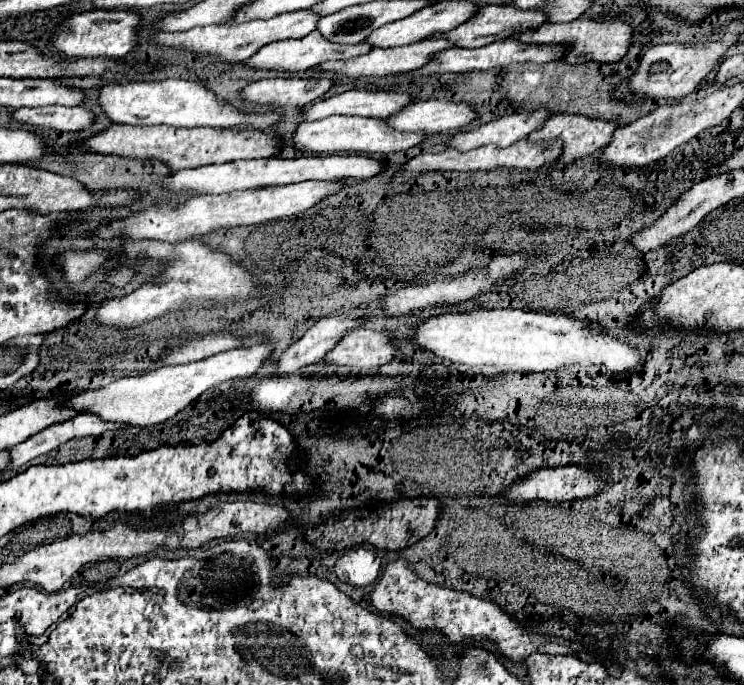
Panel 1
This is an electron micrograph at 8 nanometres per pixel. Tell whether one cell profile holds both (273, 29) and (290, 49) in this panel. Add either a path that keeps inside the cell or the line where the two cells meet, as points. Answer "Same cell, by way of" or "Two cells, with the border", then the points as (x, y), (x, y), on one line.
Two cells, with the border (244, 61), (252, 58), (263, 46), (269, 45), (271, 42), (305, 38), (305, 36), (318, 29)

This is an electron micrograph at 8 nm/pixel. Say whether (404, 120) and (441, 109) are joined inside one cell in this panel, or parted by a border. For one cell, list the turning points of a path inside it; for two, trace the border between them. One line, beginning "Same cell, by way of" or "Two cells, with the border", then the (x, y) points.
Same cell, by way of (422, 114)

